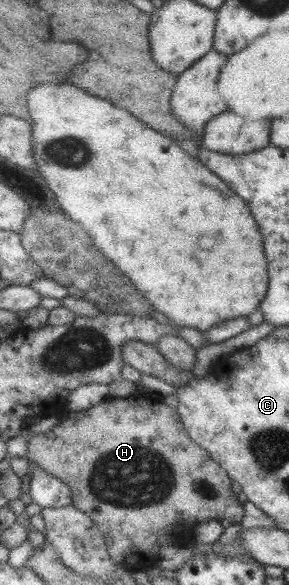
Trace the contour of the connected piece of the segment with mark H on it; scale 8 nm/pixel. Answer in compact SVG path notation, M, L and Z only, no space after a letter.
M138 391L138 393L129 397L119 398L111 395L105 400L98 402L95 406L90 406L87 410L77 411L71 416L59 419L58 423L46 433L32 433L26 436L26 454L25 457L31 461L31 465L37 465L47 474L58 478L63 484L69 487L71 502L77 510L83 512L91 521L95 522L96 529L101 533L107 554L116 564L123 565L127 568L146 569L154 566L156 560L156 552L163 545L179 545L185 546L193 541L190 534L193 526L197 526L199 522L205 520L223 519L229 520L232 524L240 523L244 514L242 502L239 502L237 495L231 489L231 481L225 470L221 468L205 450L197 443L194 443L186 433L176 408L166 405L160 394Z

